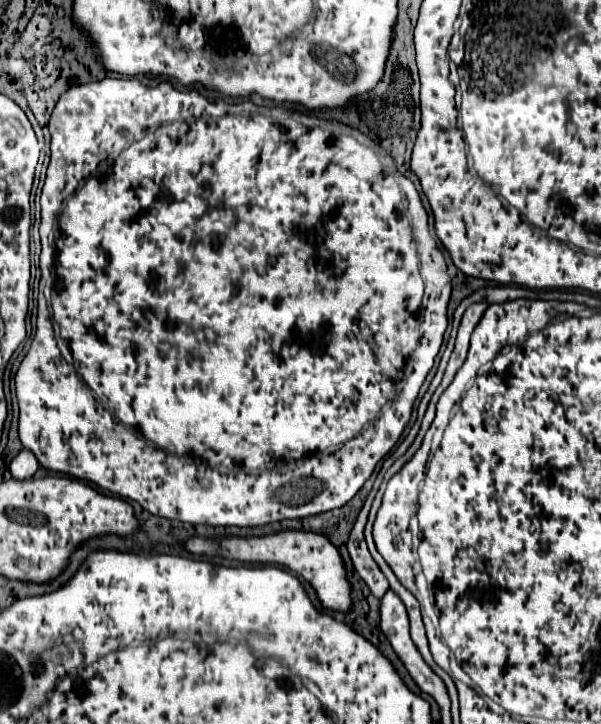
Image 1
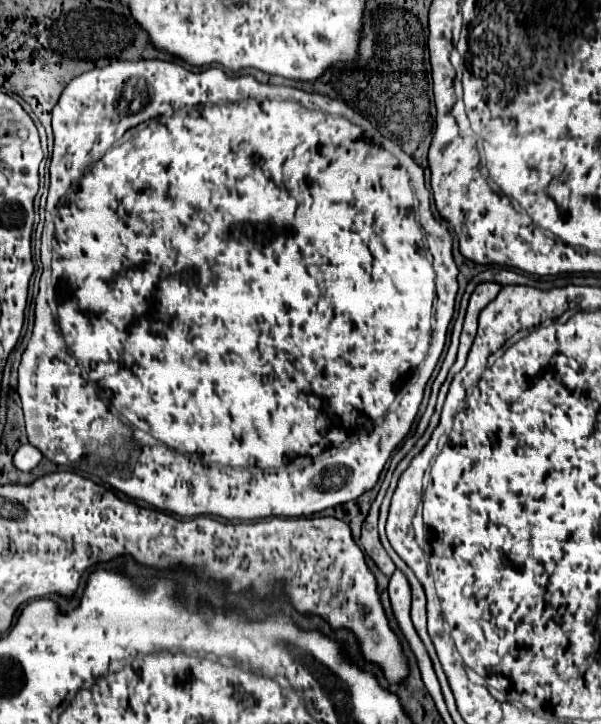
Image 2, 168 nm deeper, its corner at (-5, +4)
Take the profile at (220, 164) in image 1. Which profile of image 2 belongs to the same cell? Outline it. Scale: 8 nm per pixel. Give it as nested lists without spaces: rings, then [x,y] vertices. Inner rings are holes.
[[[158,59],[114,61],[108,67],[92,69],[72,79],[52,111],[52,129],[54,153],[50,163],[48,209],[58,209],[58,213],[54,213],[52,249],[56,317],[52,311],[52,295],[38,295],[34,333],[18,367],[18,395],[24,409],[28,441],[38,447],[46,459],[70,469],[80,469],[82,459],[88,461],[88,457],[96,457],[98,461],[94,465],[102,465],[102,469],[88,463],[82,467],[82,473],[96,473],[104,483],[124,495],[144,499],[156,509],[180,517],[214,515],[228,521],[308,517],[328,507],[354,501],[372,489],[388,457],[414,423],[424,387],[445,345],[458,292],[452,237],[446,225],[432,219],[432,194],[425,187],[423,169],[398,143],[380,135],[370,121],[342,101],[324,95],[306,95],[292,87],[262,85],[252,77],[230,77],[218,67],[188,71],[178,63]],[[126,133],[130,133],[128,141],[120,143]],[[88,151],[106,151],[100,159],[90,163],[90,171]],[[426,355],[428,363],[422,363]],[[76,361],[84,365],[90,382],[82,377]],[[94,385],[106,391],[110,405],[114,405],[120,417],[126,417],[130,425],[124,425],[118,415],[110,413],[108,401],[94,395]],[[134,427],[150,433],[160,443],[140,444],[134,438]],[[141,448],[142,459],[138,459],[138,465],[132,469],[132,453],[140,452]],[[104,469],[118,473],[112,471],[108,477]]]

